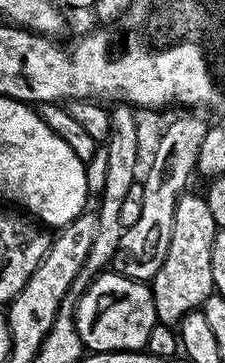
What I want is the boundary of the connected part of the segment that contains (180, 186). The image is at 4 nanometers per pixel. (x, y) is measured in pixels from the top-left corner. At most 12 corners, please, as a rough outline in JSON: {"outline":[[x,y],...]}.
{"outline":[[208,124],[163,130],[144,210],[123,228],[113,271],[153,281],[168,258],[176,202],[198,172]]}

